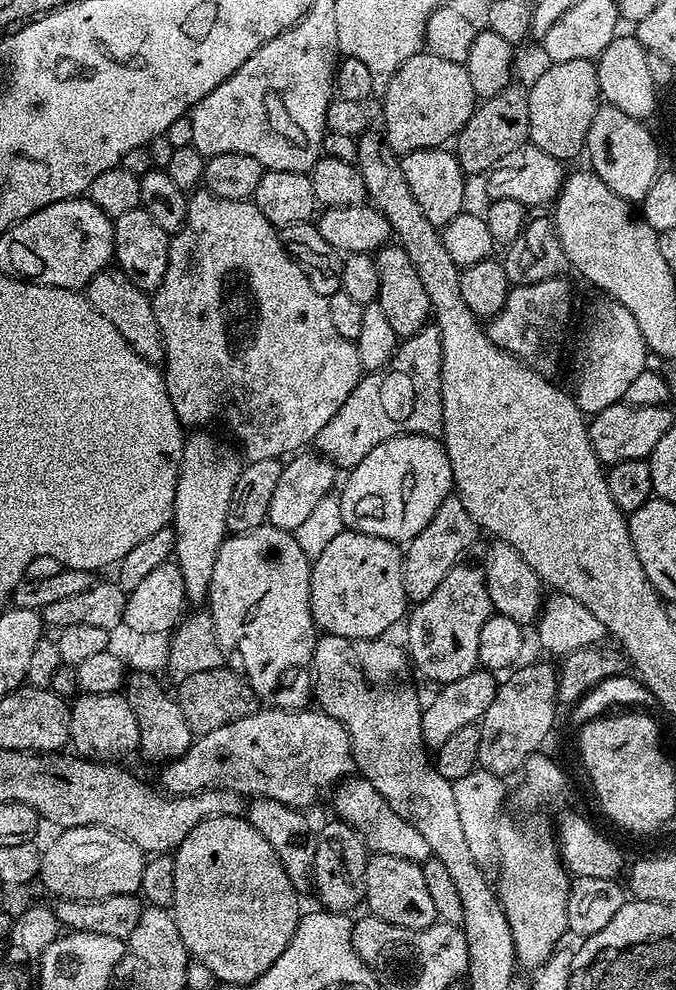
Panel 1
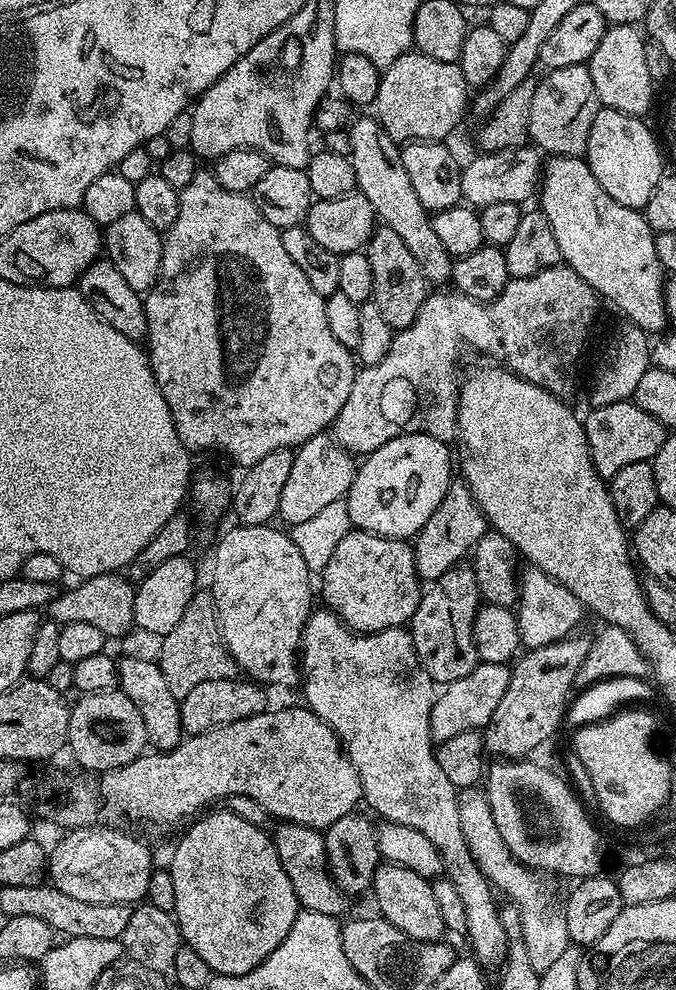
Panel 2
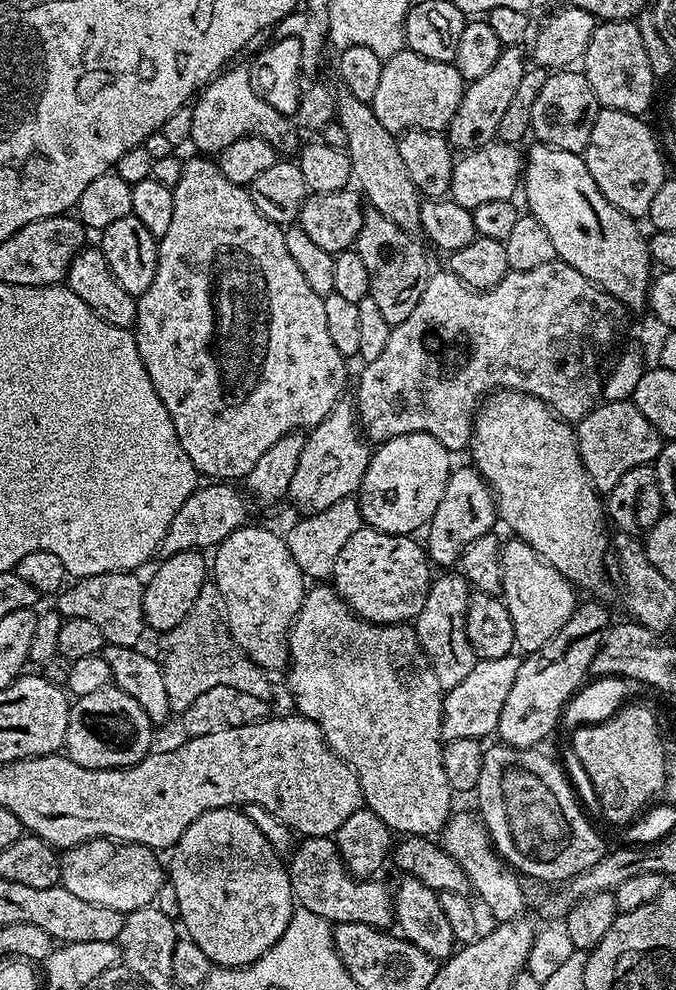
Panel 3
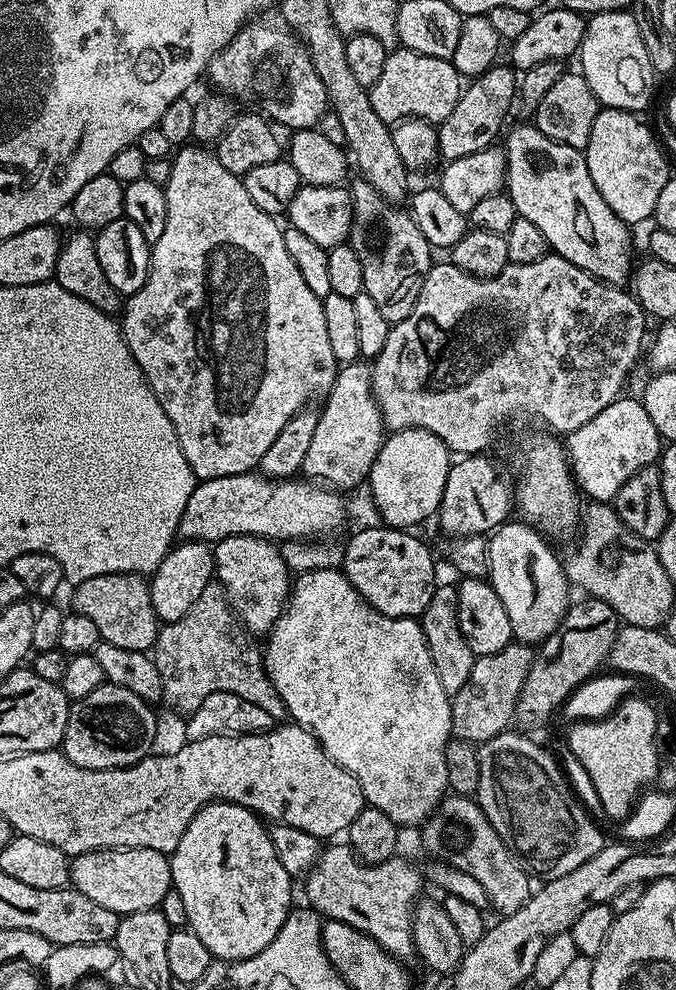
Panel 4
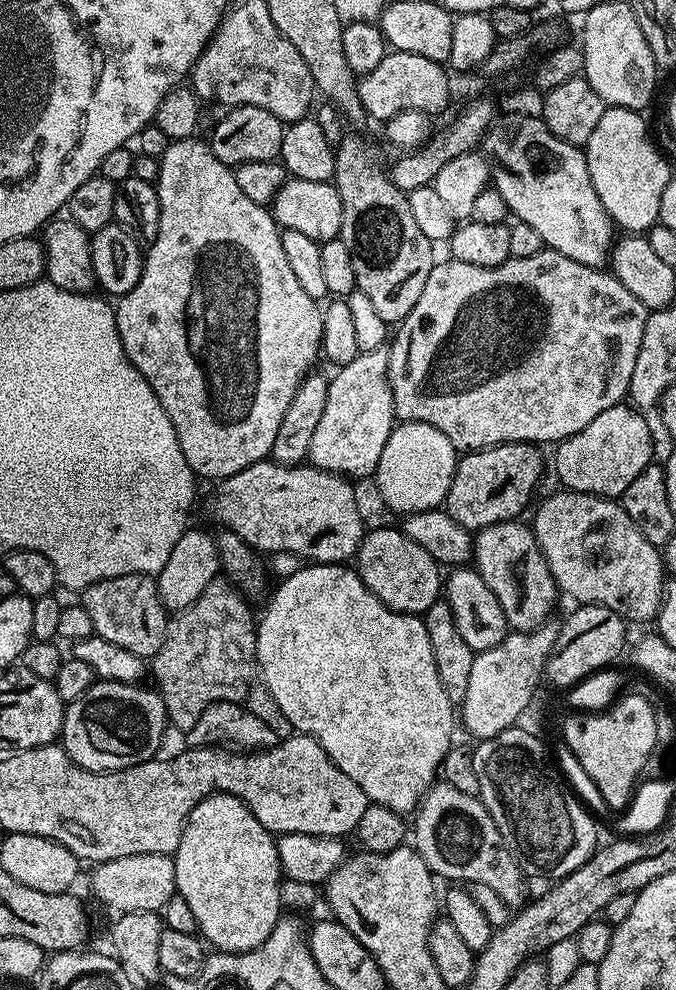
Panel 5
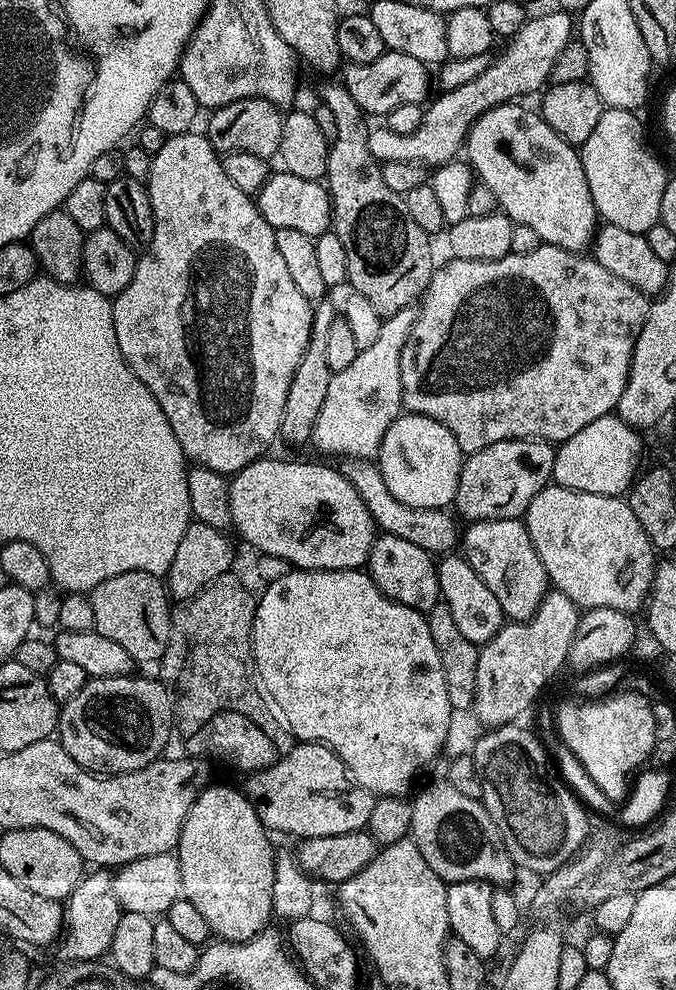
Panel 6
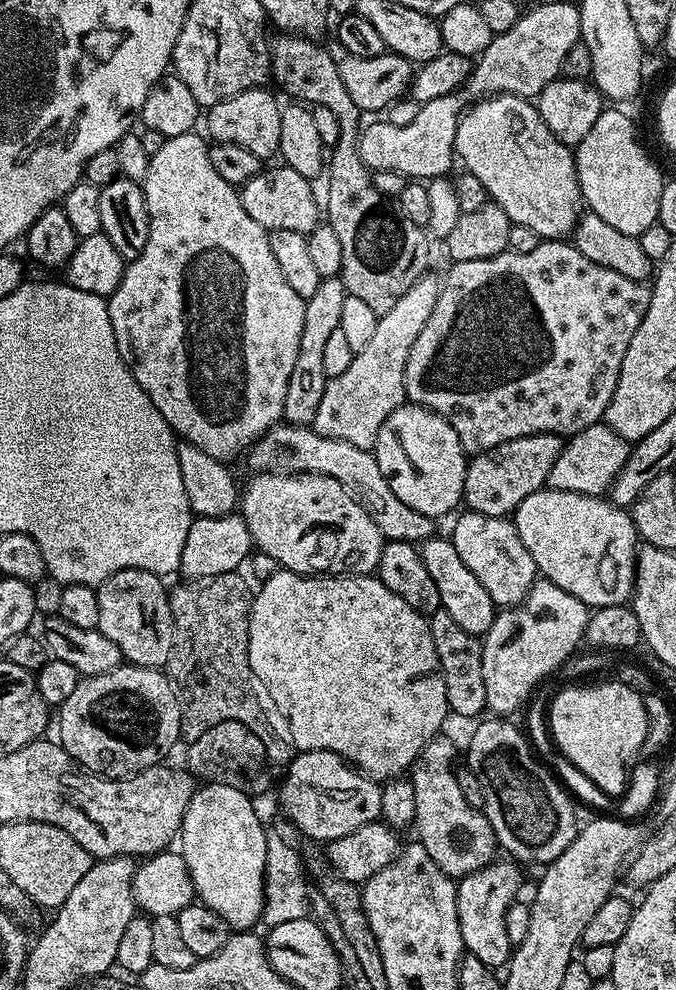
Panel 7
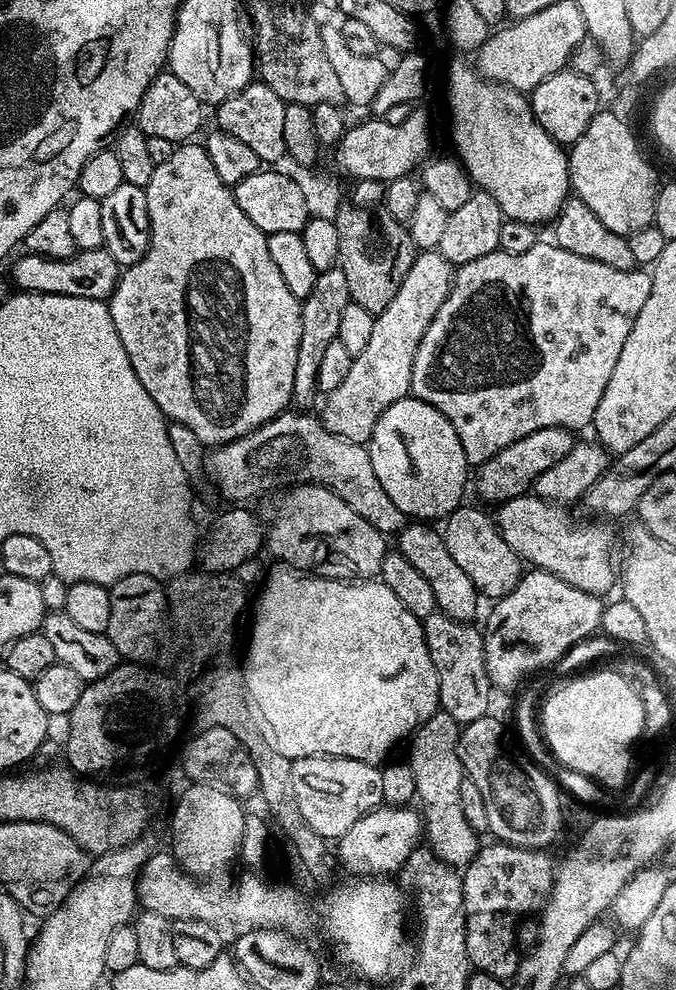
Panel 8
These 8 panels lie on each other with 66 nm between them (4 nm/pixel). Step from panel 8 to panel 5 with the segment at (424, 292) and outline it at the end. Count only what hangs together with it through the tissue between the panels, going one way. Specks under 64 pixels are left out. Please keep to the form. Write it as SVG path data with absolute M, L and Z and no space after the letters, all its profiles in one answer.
M384 348L360 352L354 362L335 369L334 375L328 381L326 410L314 429L314 438L310 438L307 463L345 478L371 477L397 423L388 385L388 353Z

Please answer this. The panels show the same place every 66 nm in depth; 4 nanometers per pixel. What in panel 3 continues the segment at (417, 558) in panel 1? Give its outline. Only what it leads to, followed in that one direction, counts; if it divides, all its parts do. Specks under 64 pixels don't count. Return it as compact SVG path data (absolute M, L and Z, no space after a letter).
M474 466L468 468L453 467L448 473L446 494L442 494L442 502L438 502L438 510L434 510L431 520L426 525L428 540L426 551L433 565L455 565L464 553L464 548L474 542L474 538L482 538L482 534L493 531L498 524L496 502L488 481L480 477L480 472Z

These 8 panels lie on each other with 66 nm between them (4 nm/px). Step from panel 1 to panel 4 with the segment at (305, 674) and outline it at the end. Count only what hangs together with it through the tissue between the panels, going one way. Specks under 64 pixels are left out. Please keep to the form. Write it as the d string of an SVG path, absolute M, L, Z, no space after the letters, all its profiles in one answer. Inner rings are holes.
M231 536L215 541L215 579L224 585L228 601L249 633L267 634L284 613L290 591L290 571L280 556L280 549L261 536ZM289 578L289 580L288 580Z

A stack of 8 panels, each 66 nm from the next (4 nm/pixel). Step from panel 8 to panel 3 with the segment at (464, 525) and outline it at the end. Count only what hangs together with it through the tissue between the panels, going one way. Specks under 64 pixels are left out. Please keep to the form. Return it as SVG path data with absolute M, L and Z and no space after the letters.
M515 538L505 539L500 549L500 587L504 604L510 610L510 622L514 622L516 648L524 654L554 638L566 626L578 603L578 592L571 582L529 544Z

